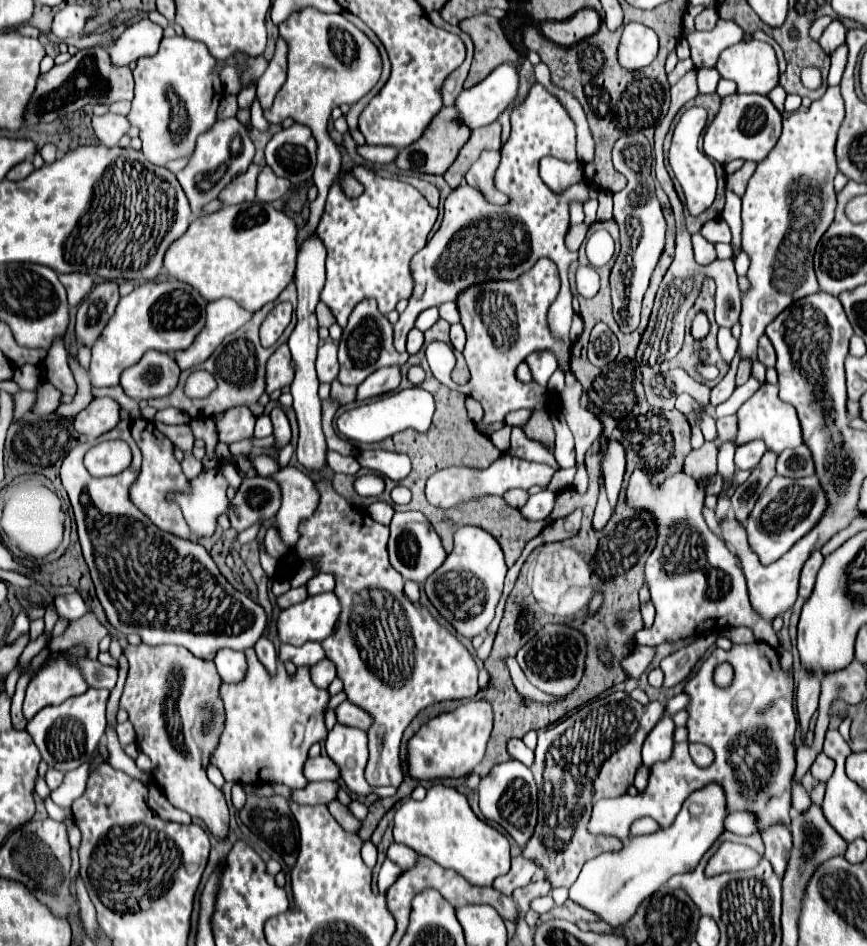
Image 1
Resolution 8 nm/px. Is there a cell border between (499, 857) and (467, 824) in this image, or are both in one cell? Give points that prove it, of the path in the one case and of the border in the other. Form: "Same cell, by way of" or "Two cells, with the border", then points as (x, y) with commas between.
Same cell, by way of (483, 844)

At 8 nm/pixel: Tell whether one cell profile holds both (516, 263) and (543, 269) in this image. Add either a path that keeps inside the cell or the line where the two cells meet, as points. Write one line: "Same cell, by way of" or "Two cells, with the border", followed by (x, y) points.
Two cells, with the border (467, 287), (470, 287), (470, 284), (481, 284), (484, 280), (516, 279), (518, 276), (529, 271), (540, 258), (546, 258)

